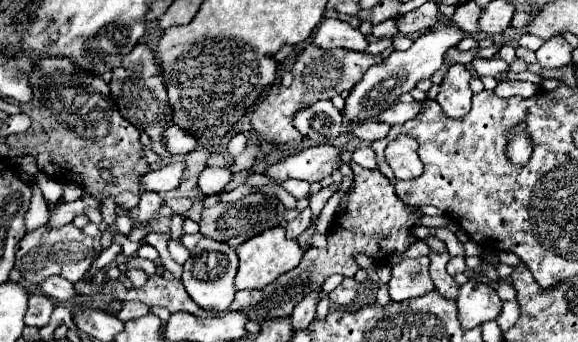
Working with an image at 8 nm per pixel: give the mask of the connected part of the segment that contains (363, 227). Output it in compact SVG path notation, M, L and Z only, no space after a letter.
M350 161L348 165L354 173L354 187L350 193L344 195L336 211L334 227L328 231L328 245L324 249L308 247L304 251L300 265L280 275L272 285L266 285L264 291L238 291L228 311L246 311L248 319L258 323L278 317L290 317L296 303L304 299L312 291L312 287L320 289L330 275L340 273L342 277L354 277L360 269L360 265L354 259L356 255L362 253L374 261L386 261L390 257L404 253L412 243L416 243L416 235L412 233L412 229L418 225L422 213L402 203L394 193L392 181L386 179L378 169L364 169L354 161Z

